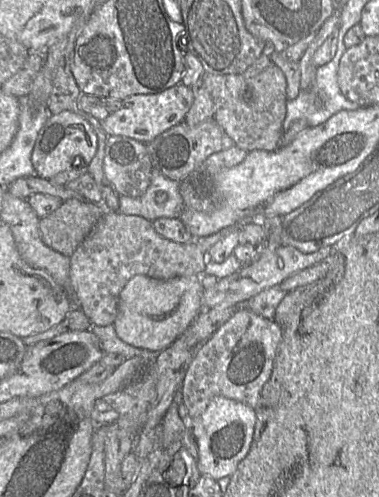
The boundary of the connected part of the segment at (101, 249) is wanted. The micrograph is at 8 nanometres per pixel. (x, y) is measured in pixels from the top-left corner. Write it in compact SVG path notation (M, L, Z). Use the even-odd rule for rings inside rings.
M104 210L104 214L89 235L70 256L71 299L75 302L76 307L83 311L92 325L112 325L118 314L119 294L133 276L145 275L162 280L187 276L201 277L205 274L206 263L206 253L201 251L196 240L186 244L173 242L160 236L152 222L141 216Z

